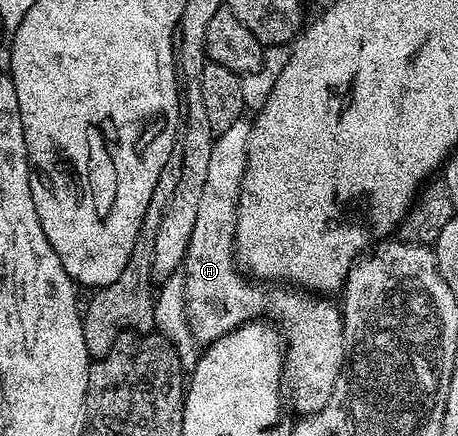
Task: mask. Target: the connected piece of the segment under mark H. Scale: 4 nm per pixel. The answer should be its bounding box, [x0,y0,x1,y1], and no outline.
[182,116,344,416]

